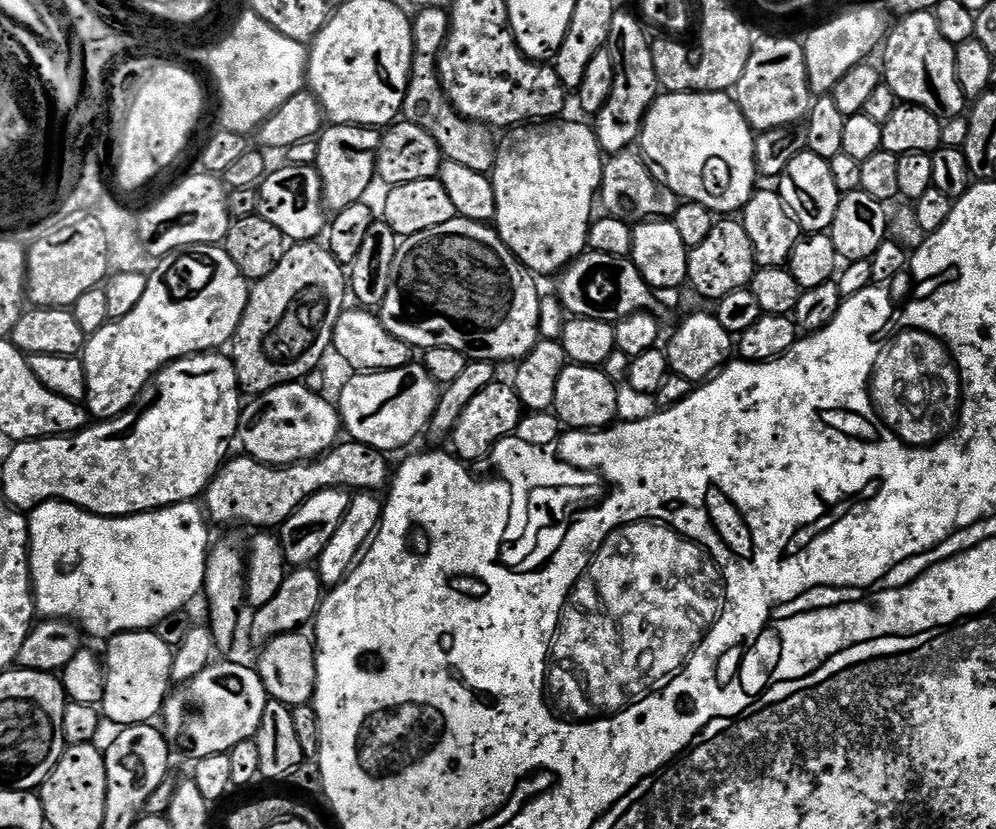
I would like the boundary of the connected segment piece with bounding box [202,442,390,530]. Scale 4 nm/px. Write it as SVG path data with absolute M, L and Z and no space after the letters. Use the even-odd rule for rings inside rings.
M337 443L322 456L303 464L276 468L258 462L253 456L233 455L221 464L220 471L208 484L202 497L207 519L216 524L253 524L256 530L276 530L295 514L312 495L328 488L379 493L389 483L389 457L365 444ZM236 456L236 457L235 457ZM384 484L384 485L383 485ZM216 523L216 524L215 524Z

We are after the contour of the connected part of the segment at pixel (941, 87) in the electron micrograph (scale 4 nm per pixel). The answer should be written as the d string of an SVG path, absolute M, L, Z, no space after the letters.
M912 10L897 20L900 21L896 29L887 33L882 44L883 83L888 85L897 101L917 104L935 116L949 118L965 115L966 98L962 94L962 86L958 86L956 73L956 45L942 36L935 11Z

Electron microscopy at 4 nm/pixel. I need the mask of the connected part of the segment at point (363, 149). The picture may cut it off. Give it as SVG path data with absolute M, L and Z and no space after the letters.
M332 124L320 133L317 144L315 170L320 175L324 191L324 207L337 214L351 204L365 199L372 180L377 179L376 151L380 148L381 133L375 128L363 128L361 124Z

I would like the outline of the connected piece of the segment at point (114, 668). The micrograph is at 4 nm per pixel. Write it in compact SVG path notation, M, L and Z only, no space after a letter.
M154 630L142 632L123 632L111 637L107 641L108 662L106 660L106 671L104 673L104 701L102 703L102 716L105 721L113 720L116 726L127 726L130 724L147 724L155 721L164 711L164 702L168 698L170 689L173 687L172 679L172 657L174 649Z

